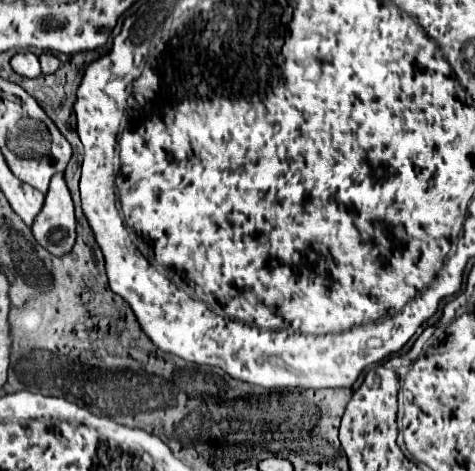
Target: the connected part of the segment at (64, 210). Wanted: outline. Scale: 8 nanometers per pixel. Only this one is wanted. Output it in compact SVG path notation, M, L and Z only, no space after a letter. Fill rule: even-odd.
M58 173L50 181L42 213L32 225L34 239L52 255L66 255L76 241L76 217L64 175Z

